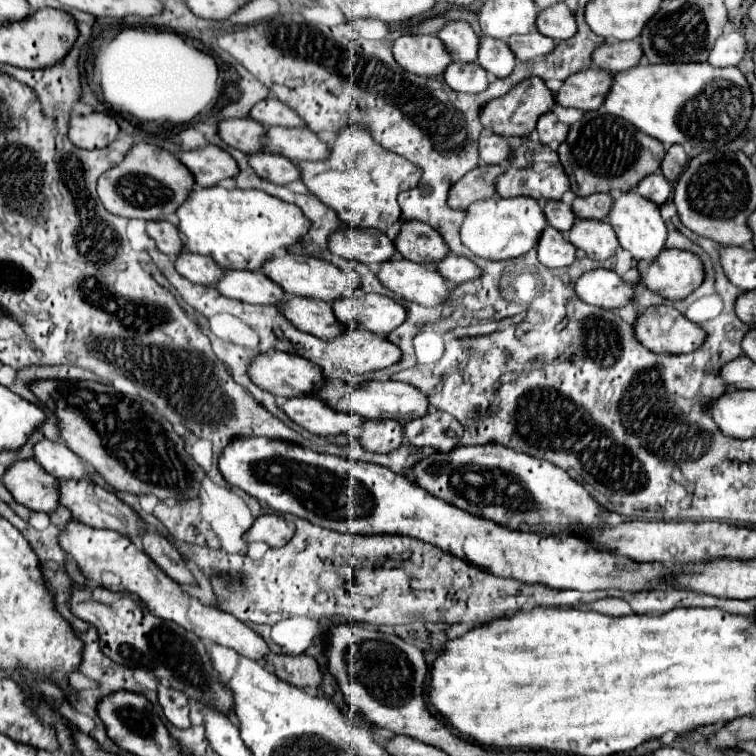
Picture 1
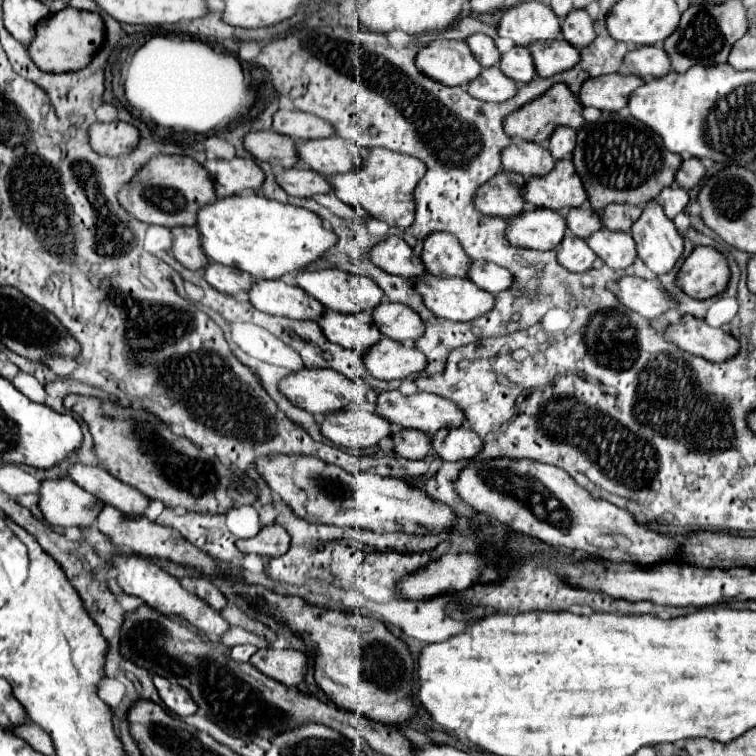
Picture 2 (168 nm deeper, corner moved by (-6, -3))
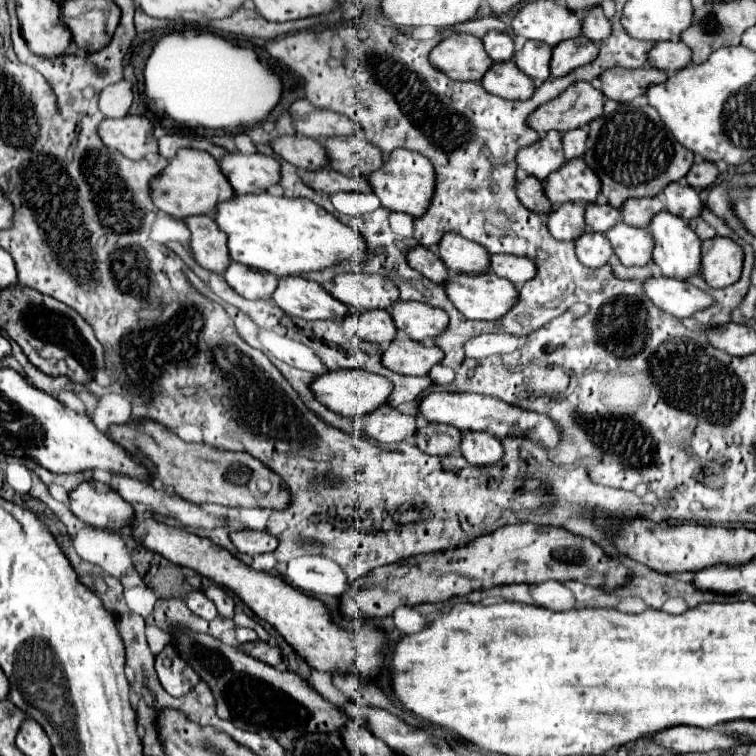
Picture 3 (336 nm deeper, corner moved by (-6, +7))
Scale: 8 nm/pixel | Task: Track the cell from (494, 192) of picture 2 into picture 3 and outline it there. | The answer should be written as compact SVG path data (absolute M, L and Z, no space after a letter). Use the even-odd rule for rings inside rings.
M527 176L523 180L515 182L515 194L519 198L519 202L537 214L547 214L551 210L551 202L543 196L543 188L541 188L541 180L537 180L535 176Z

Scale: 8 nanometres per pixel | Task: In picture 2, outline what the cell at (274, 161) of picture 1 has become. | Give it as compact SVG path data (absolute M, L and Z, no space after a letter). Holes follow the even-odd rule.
M289 168L277 174L279 186L291 196L311 198L315 194L329 194L333 188L329 180L307 168Z

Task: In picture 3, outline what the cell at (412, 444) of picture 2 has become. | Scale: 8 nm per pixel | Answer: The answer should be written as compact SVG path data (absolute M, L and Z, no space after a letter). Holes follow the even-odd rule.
M427 424L423 428L417 428L413 438L417 448L425 454L447 456L451 448L459 448L459 430L447 424Z

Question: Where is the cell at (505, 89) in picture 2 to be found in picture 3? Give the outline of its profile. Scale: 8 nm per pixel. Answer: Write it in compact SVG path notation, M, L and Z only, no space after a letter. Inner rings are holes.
M511 60L495 62L481 80L481 86L495 96L507 100L525 100L533 92L533 80L523 74Z

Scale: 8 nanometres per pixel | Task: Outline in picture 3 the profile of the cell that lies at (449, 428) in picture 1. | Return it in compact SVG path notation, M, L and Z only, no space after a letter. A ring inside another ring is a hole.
M463 430L459 450L461 450L461 456L475 466L493 464L503 458L501 442L495 436L491 436L489 432Z

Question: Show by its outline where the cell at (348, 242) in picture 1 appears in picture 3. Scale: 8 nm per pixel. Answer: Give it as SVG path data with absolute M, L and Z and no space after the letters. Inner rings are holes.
M423 246L409 248L409 252L407 252L407 264L411 268L415 268L417 272L421 272L425 278L433 280L433 282L443 284L443 280L447 278L447 268L441 262L441 258L435 252L431 252L431 250L423 248Z

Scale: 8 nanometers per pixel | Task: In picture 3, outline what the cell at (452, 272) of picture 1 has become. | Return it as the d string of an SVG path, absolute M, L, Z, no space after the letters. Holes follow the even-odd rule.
M491 254L491 272L501 278L507 278L513 284L523 284L527 278L535 276L535 264L529 258L511 256L511 254Z

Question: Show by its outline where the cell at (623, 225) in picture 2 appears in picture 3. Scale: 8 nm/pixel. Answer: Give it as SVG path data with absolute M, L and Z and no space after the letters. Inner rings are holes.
M629 198L621 206L621 218L625 224L635 228L645 228L655 212L665 210L665 204L659 198Z

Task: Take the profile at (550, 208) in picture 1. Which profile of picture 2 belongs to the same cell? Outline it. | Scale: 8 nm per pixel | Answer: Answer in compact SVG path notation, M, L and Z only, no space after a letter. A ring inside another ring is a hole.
M571 208L567 214L567 226L569 230L579 238L589 238L595 230L601 230L601 216L595 210L587 208Z

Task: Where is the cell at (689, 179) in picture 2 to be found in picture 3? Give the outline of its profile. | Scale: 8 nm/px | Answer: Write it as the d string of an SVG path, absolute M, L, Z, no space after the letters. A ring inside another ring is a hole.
M697 158L695 164L691 166L691 170L687 172L685 182L689 186L693 186L693 188L705 188L705 186L709 186L709 184L715 182L717 174L719 174L719 170L717 170L717 166L713 162Z

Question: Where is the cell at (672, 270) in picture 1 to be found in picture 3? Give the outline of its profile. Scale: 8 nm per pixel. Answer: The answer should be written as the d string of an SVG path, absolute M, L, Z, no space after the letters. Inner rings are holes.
M709 238L701 244L701 276L711 288L727 288L739 280L743 250L731 238Z

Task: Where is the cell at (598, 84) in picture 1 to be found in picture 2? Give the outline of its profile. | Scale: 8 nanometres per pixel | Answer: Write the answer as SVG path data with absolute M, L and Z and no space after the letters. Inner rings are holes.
M607 74L587 80L581 86L579 100L583 106L595 106L599 110L617 112L627 106L627 98L631 96L631 90L639 88L643 84L641 78L633 74Z

